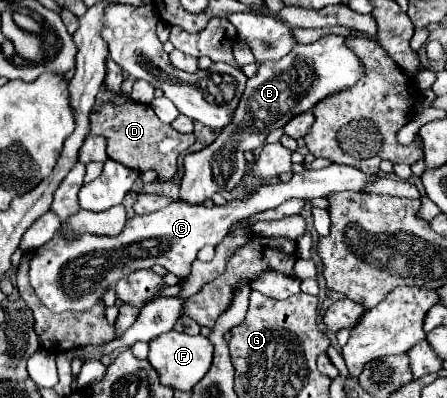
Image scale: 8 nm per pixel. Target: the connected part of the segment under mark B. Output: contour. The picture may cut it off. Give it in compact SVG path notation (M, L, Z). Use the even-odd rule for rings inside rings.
M326 34L312 44L296 44L282 60L262 62L258 66L256 76L248 78L244 98L238 104L238 110L234 112L232 124L220 132L214 144L206 146L200 152L192 152L184 158L184 178L180 186L180 192L182 192L180 200L190 202L190 204L202 204L206 198L210 198L212 194L220 190L232 190L246 172L246 160L244 160L246 150L256 150L258 146L266 142L268 132L272 132L274 128L284 128L296 114L304 114L312 110L320 100L352 88L362 76L364 76L364 66L360 58L354 54L350 46L346 46L346 36L336 36L336 34Z

